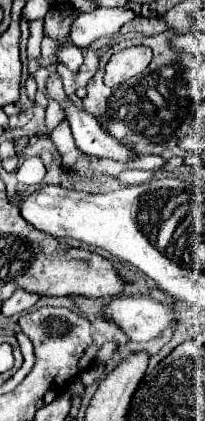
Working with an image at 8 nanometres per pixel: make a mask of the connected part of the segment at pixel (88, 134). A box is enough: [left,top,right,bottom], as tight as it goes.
[47,73,137,163]

